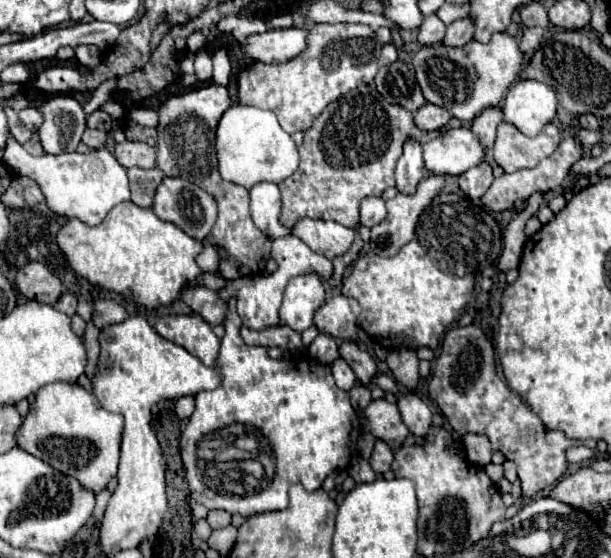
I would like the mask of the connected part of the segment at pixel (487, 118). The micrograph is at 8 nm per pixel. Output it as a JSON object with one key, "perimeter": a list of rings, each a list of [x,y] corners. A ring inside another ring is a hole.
{"perimeter":[[[489,107],[485,109],[481,115],[477,115],[471,123],[471,131],[475,131],[475,135],[479,137],[479,141],[483,143],[485,151],[493,149],[495,143],[495,129],[497,125],[503,121],[503,111],[499,107]]]}

